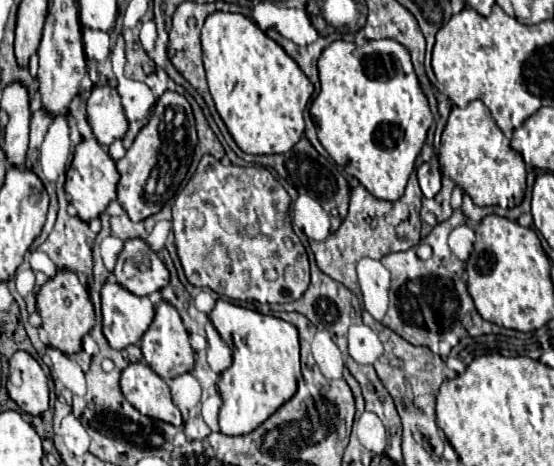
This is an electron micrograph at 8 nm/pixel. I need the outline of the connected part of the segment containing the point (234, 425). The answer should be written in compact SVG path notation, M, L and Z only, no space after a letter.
M222 299L216 301L210 321L234 357L230 369L226 369L218 381L224 401L218 427L224 435L248 435L297 391L296 377L301 373L298 331L284 319L262 315Z

